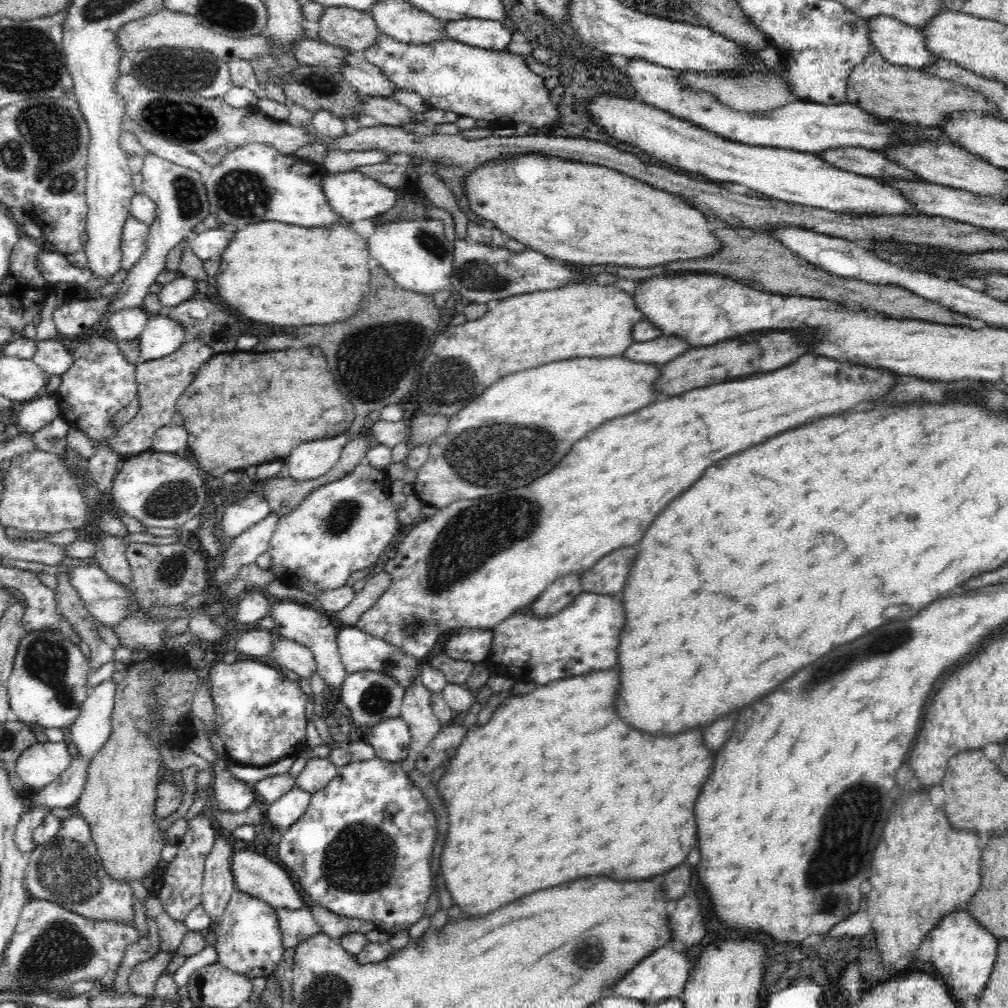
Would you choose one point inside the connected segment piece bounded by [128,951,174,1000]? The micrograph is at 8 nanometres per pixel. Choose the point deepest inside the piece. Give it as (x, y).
(143, 977)

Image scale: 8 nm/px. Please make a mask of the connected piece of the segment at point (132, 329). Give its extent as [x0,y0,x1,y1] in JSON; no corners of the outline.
[108,307,150,342]

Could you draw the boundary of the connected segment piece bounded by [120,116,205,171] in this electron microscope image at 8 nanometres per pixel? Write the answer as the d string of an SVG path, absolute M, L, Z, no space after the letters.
M122 116L120 130L121 132L135 134L140 144L158 158L193 171L204 168L204 160L200 159L196 153L192 153L192 151L186 149L186 147L167 142L160 136L146 132L130 117Z

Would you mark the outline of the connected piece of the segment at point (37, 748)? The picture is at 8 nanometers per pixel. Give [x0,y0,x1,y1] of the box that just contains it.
[13,740,70,789]

